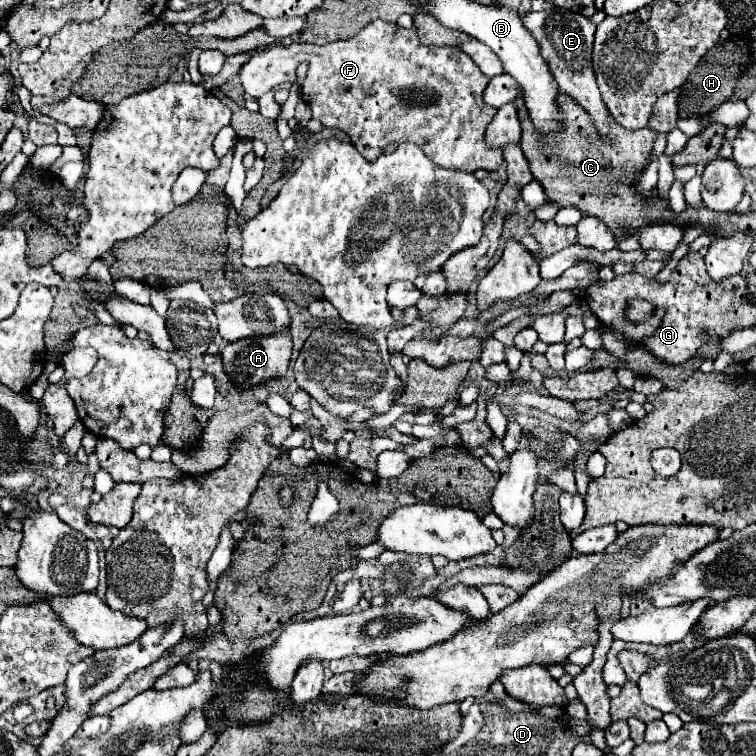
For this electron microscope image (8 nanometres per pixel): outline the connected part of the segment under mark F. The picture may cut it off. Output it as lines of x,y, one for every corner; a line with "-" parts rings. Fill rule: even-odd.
374,19
358,35
350,39
340,39
328,45
302,45
292,43
290,47
270,47
258,51
240,69
242,87
250,97
262,97
270,89
284,83
298,83
302,101
312,109
312,117
324,127
336,127
344,131
352,145
364,155
364,159
374,161
390,143
414,143
418,145
438,167
474,173
478,169
496,171
502,165
502,149
486,147
484,131
486,125
496,115
496,109
484,103
484,89
490,81
468,55
458,51
458,47
436,47
422,45
414,29
404,29
396,23
386,23
-
306,61
306,79
300,81
296,75
298,65

